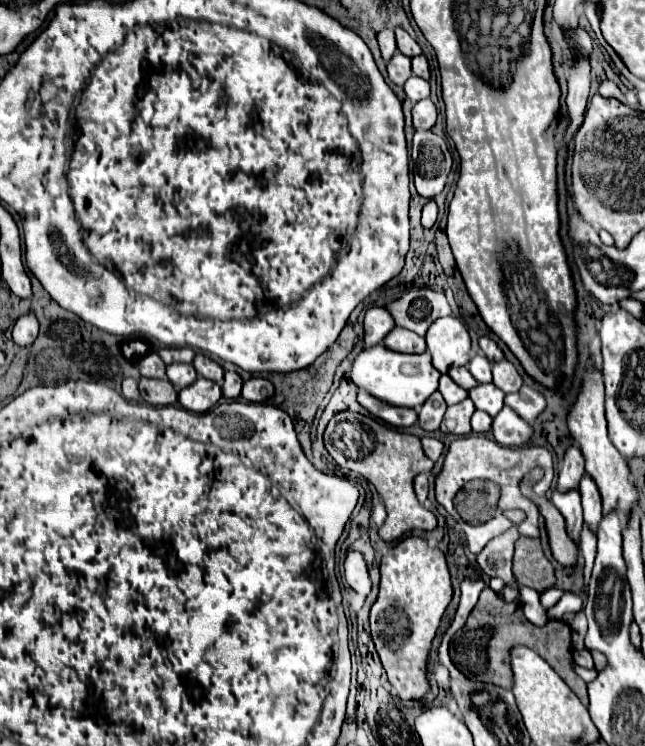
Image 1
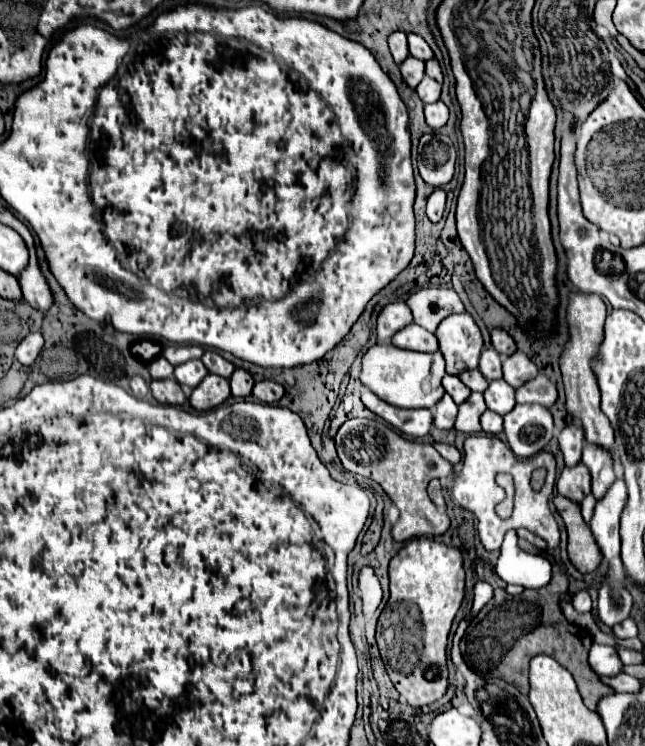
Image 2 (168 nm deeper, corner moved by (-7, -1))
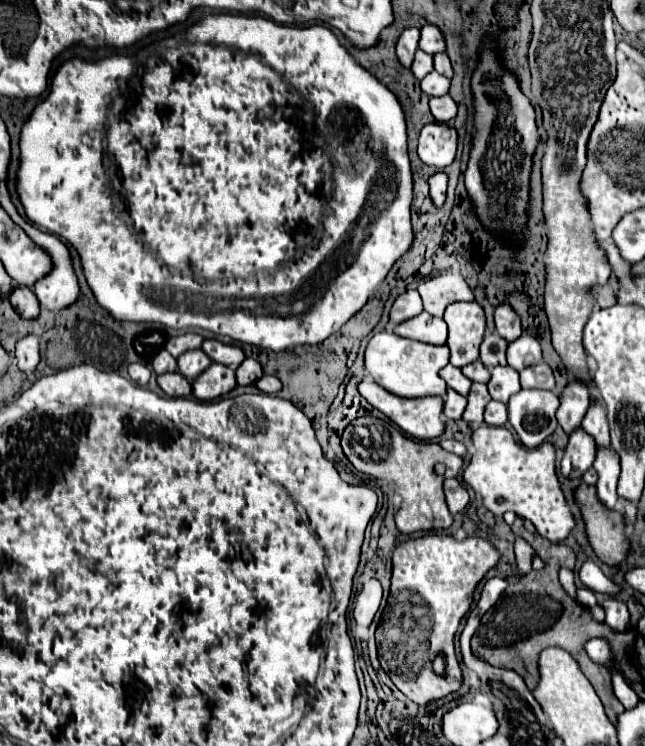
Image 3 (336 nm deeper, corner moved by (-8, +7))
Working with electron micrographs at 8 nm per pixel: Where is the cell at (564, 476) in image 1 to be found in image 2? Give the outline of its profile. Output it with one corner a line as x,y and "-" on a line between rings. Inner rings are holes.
572,423
568,425
560,435
558,435
558,441
560,441
560,449
564,453
564,461
566,461
566,467
574,467
580,463
582,459
582,447
584,447
584,431

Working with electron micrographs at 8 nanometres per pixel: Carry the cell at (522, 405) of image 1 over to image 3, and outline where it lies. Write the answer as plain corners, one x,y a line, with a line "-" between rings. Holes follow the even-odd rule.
539,363
539,365
531,365
531,367
523,369
521,387
523,389
553,389
555,379
553,379
551,367
547,363

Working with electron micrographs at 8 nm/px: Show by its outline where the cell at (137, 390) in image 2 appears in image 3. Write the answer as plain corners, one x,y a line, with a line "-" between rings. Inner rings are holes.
131,363
131,365
129,365
129,377
131,377
135,383
139,383
141,387
147,385
149,375
151,375
151,373
149,373
147,365
143,365
143,363

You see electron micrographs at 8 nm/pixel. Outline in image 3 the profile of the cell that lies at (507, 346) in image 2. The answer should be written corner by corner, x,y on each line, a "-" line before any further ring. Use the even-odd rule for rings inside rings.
501,303
495,309
495,325
497,325
497,333
507,339
507,341
515,341
523,331
521,331
521,319
515,313
515,309
507,303

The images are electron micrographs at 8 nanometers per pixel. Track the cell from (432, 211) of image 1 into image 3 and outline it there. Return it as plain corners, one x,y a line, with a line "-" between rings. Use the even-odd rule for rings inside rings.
437,171
435,175
431,175
429,179
431,185
431,199
435,201
437,207
441,207
445,203
445,191
447,191
447,173
445,171

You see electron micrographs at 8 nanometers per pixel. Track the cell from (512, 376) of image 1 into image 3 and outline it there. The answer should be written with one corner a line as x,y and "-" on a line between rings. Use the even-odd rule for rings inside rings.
521,335
507,347
507,363
515,371
523,371
529,365
541,363
541,345
533,335

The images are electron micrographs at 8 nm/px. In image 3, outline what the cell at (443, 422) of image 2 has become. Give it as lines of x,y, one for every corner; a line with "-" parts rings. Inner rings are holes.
447,389
447,393
445,393
445,409
443,409
443,413
449,417
449,419
461,419
461,415
463,415
463,411
465,411
465,405
467,405
467,397
463,397
463,395
459,395
457,391
453,391
453,389

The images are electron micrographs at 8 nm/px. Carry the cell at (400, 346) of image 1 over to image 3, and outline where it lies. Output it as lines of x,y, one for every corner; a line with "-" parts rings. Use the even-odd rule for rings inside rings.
427,311
395,325
395,333
399,337
407,337
407,339
415,339
421,343
431,343
431,345
443,345
447,341
445,321
427,315

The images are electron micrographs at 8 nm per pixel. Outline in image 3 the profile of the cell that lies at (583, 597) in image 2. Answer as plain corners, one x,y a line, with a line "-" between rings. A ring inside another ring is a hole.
587,559
583,565
581,565
581,569
579,569
579,579
581,579
581,583
585,583
585,587
589,587
591,591
599,591
599,593
607,593
607,595
617,595
617,591
619,591
619,587
611,581
611,579
607,579
605,575
603,575
603,571
595,565
595,561
591,561
591,559

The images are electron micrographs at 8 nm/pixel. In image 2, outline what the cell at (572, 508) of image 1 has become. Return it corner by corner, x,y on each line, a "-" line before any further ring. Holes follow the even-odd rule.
578,463
576,467
566,467
560,475
560,479
556,481
556,489
562,497
574,501
574,503
582,503
584,497
590,493
590,473
588,469

